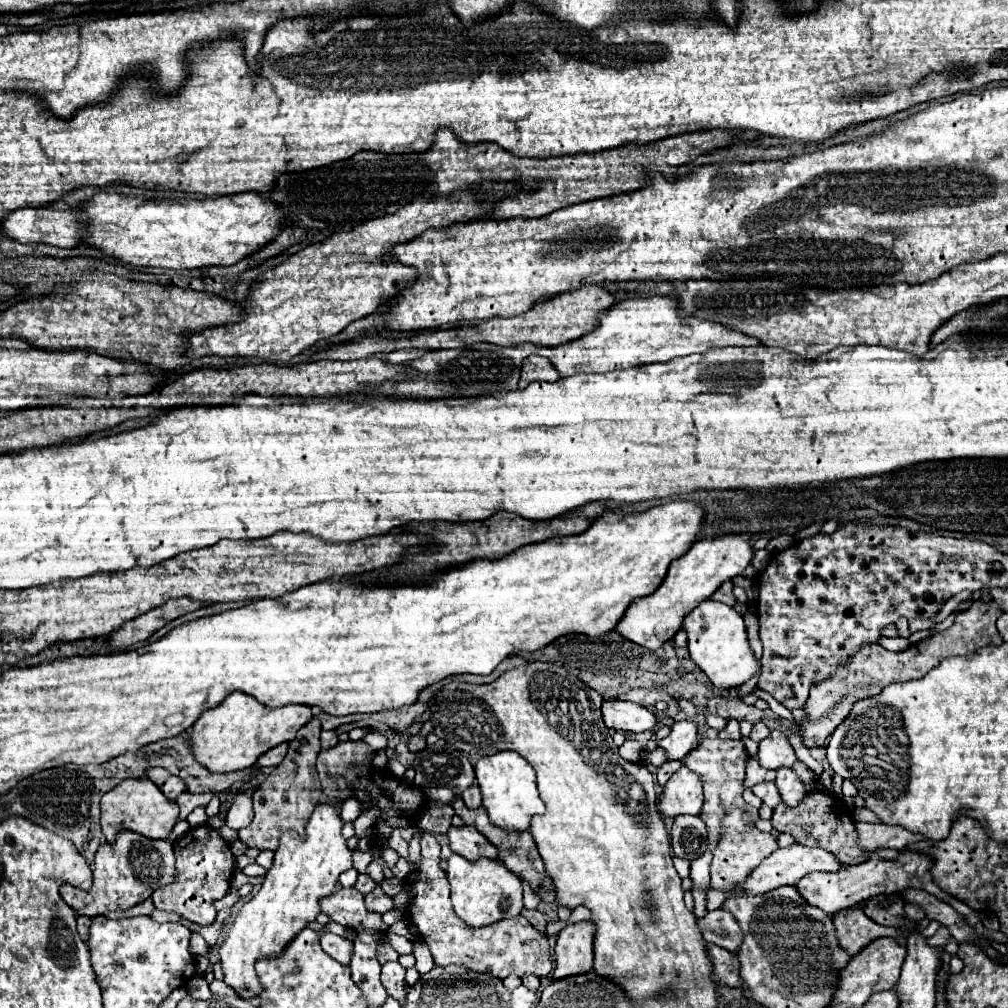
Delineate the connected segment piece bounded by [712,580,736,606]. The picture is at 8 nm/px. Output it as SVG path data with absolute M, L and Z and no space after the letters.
M724 582L714 594L712 594L712 600L718 600L718 602L724 602L728 606L734 606L736 600L734 600L734 594L732 594L732 582Z

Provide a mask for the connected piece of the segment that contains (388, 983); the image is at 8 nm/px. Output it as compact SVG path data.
M386 962L382 966L382 984L386 988L386 992L398 1000L406 998L404 992L404 968L398 962Z

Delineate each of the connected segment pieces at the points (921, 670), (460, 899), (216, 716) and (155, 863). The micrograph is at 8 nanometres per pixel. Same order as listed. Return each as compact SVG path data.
M976 600L976 602L972 602L972 606L968 610L964 610L962 614L956 616L954 624L948 630L938 632L932 638L922 640L918 644L912 644L904 652L890 652L890 650L882 648L880 644L864 646L864 650L860 650L860 654L856 654L856 658L852 658L852 662L848 662L832 678L816 684L810 690L810 698L804 706L808 718L806 718L806 722L800 724L802 736L804 736L804 746L808 746L808 748L824 746L828 734L832 734L832 728L836 728L846 718L854 700L874 696L892 682L922 678L926 672L936 668L940 664L940 660L946 656L966 656L966 654L974 654L976 650L980 650L984 646L1002 644L1004 640L1000 638L1000 634L996 630L996 620L1000 614L1002 614L1002 610L998 610L996 604L982 604L980 600Z
M452 854L448 860L446 878L450 882L452 906L458 918L462 918L468 926L488 926L502 918L514 918L522 912L522 882L516 874L512 874L504 864L490 858L480 858L470 862L458 854Z
M244 692L228 694L220 706L204 710L202 716L194 722L190 732L192 752L200 764L212 772L234 772L254 766L260 754L266 750L290 742L296 738L296 732L312 718L310 706L280 706L268 708L256 702L254 696Z
M120 830L114 844L106 842L98 848L94 860L94 878L88 890L80 890L72 884L60 886L60 896L68 906L84 916L102 916L108 910L126 910L134 904L150 898L150 894L162 884L174 878L174 846L170 840L152 840L142 834Z

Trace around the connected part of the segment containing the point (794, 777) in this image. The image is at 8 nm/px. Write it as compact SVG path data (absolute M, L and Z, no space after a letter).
M778 768L776 786L778 786L782 800L788 806L798 806L798 802L806 796L804 782L798 778L798 774L792 768Z

